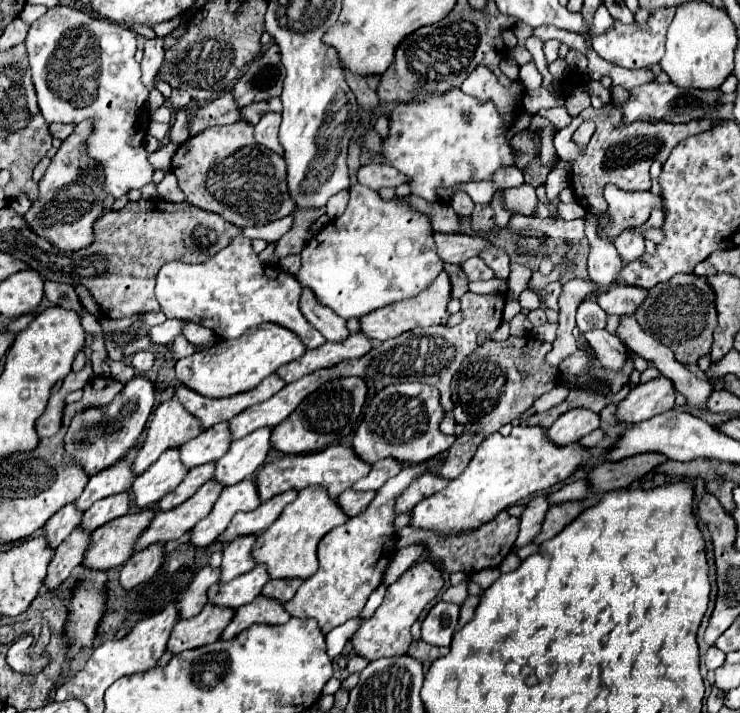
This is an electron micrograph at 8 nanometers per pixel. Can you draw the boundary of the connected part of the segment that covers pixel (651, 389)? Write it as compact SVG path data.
M656 378L646 384L638 384L630 390L630 394L618 404L616 420L624 424L638 424L650 420L666 410L674 408L674 386L666 382L666 378Z

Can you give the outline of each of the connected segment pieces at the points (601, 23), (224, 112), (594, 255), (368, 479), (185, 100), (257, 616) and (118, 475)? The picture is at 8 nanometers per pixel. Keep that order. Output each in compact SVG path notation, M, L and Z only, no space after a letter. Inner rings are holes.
M600 6L600 8L596 10L594 20L588 24L588 32L594 34L594 32L600 32L600 30L606 30L606 28L610 28L612 24L614 24L614 18L608 14L608 10L606 10L604 6Z
M226 92L196 110L194 118L190 120L190 136L200 134L208 126L234 124L234 122L240 122L240 110L234 106L234 100Z
M586 214L584 224L586 224L588 242L590 242L588 276L594 282L598 282L598 286L602 286L606 290L614 284L614 274L618 274L618 270L622 270L622 260L620 260L620 254L612 242L598 238L598 234L596 234L598 220L594 216Z
M384 458L376 464L372 464L372 470L368 476L360 478L358 482L354 482L352 490L358 490L358 492L364 492L364 490L378 490L388 478L396 476L398 472L402 470L402 464L400 462L394 462L392 458Z
M172 90L172 106L174 110L186 108L190 104L190 94L186 90Z
M256 598L254 602L246 604L234 612L234 618L224 628L220 640L230 640L230 638L238 636L242 630L250 628L252 624L278 626L278 624L284 624L286 620L290 620L290 616L286 614L282 602L270 602L270 598Z
M134 450L130 452L130 456L126 456L122 462L118 462L118 466L112 466L110 470L104 470L102 474L96 474L94 478L90 478L84 492L82 492L82 496L74 502L76 508L80 512L84 512L96 500L102 500L102 498L108 498L112 494L128 490L132 486L134 478L136 478L130 470L132 460L134 460Z

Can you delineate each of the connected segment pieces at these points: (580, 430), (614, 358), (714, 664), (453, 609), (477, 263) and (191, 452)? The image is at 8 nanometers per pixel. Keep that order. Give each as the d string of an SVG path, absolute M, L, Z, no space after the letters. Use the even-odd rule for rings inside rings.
M576 408L576 410L562 414L546 430L546 436L550 442L554 442L554 446L568 446L570 442L578 442L582 436L596 430L598 424L600 424L598 414L584 410L584 408Z
M590 330L584 334L588 348L594 352L594 358L610 370L622 370L624 360L626 360L626 350L614 334L606 330Z
M710 646L708 652L706 652L706 658L704 658L704 664L708 670L716 670L718 666L724 664L724 652L720 652L716 646Z
M434 604L422 622L422 640L432 646L450 646L452 632L458 622L458 612L460 606L456 604Z
M473 257L460 264L468 280L490 280L494 278L492 270L486 266L484 260L480 257Z
M222 422L222 426L212 426L210 430L202 432L200 436L180 446L180 462L188 470L192 470L196 466L216 462L218 458L222 458L222 454L226 454L228 446L230 446L230 430L228 422Z

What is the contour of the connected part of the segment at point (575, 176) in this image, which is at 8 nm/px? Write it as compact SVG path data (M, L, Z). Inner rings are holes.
M606 104L600 110L596 108L586 108L578 118L574 118L570 122L570 126L562 128L556 132L554 136L554 146L558 152L558 158L562 160L572 160L572 188L574 188L574 196L576 200L584 206L584 210L600 216L606 212L606 200L604 200L604 186L606 184L614 184L620 190L626 192L644 192L650 190L650 164L656 162L666 162L666 158L670 156L672 148L678 146L684 138L692 136L692 134L700 134L710 130L716 122L720 122L720 118L700 118L700 120L690 120L686 124L668 124L668 122L634 122L630 126L622 126L620 124L622 114L618 110L618 106L614 104ZM584 120L594 120L596 122L596 132L588 144L586 150L580 150L574 142L572 142L572 134L574 130L580 126L580 122Z

